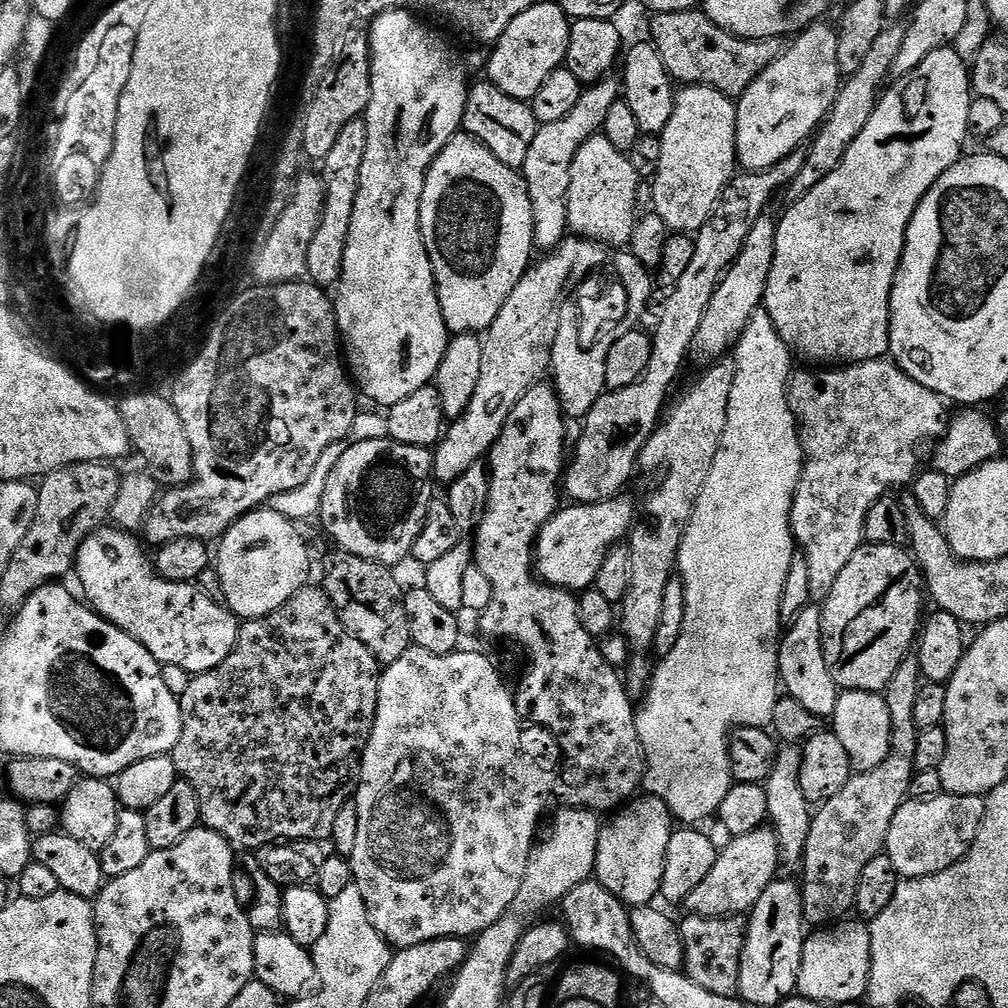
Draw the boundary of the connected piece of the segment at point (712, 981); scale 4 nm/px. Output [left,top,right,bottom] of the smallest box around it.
[679,915,746,996]

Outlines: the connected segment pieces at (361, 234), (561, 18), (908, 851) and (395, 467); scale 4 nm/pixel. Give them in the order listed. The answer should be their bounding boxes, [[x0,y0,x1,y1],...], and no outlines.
[[334,6,470,406],[486,2,571,96],[886,794,984,880],[318,439,434,566]]

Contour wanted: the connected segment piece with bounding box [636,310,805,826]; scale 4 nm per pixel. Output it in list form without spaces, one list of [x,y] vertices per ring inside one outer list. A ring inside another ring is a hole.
[[[757,310],[755,314],[750,318],[750,322],[746,326],[746,330],[740,336],[740,341],[736,343],[734,349],[734,359],[736,361],[736,373],[734,374],[734,390],[730,390],[730,406],[728,407],[728,421],[726,422],[726,430],[722,434],[722,442],[720,443],[720,449],[718,454],[714,458],[714,466],[710,466],[710,478],[706,478],[706,486],[702,486],[702,490],[698,494],[698,502],[694,506],[692,511],[692,517],[690,522],[686,526],[684,531],[684,537],[682,538],[682,546],[680,547],[680,558],[678,561],[678,576],[684,579],[684,597],[682,597],[682,603],[684,606],[684,620],[680,624],[680,634],[676,638],[675,644],[669,652],[663,653],[662,659],[664,660],[655,665],[652,682],[648,685],[646,695],[643,697],[644,705],[639,705],[636,714],[636,729],[638,730],[638,738],[640,739],[640,745],[644,751],[644,762],[646,765],[646,775],[644,777],[643,787],[647,789],[649,793],[658,798],[662,798],[662,802],[666,802],[666,806],[672,811],[673,817],[681,825],[684,826],[700,826],[703,825],[703,820],[708,820],[719,813],[722,802],[726,798],[726,794],[732,789],[734,783],[732,778],[732,763],[730,762],[730,754],[728,753],[728,742],[735,729],[738,728],[764,728],[765,726],[773,723],[772,715],[775,712],[776,701],[778,699],[778,689],[781,687],[780,683],[780,642],[782,639],[782,621],[780,618],[780,607],[782,606],[783,600],[783,588],[786,586],[787,576],[790,574],[790,570],[794,565],[794,561],[798,556],[798,545],[796,538],[792,534],[792,503],[796,497],[796,491],[798,490],[798,484],[804,473],[804,448],[800,444],[800,430],[796,422],[796,416],[792,413],[792,407],[788,405],[788,382],[792,379],[794,371],[794,357],[791,352],[788,351],[788,347],[782,342],[782,338],[778,334],[778,330],[774,327],[770,327],[772,319],[770,314],[763,310]]]

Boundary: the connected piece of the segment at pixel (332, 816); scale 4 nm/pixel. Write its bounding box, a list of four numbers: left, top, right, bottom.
[170,587,382,850]

